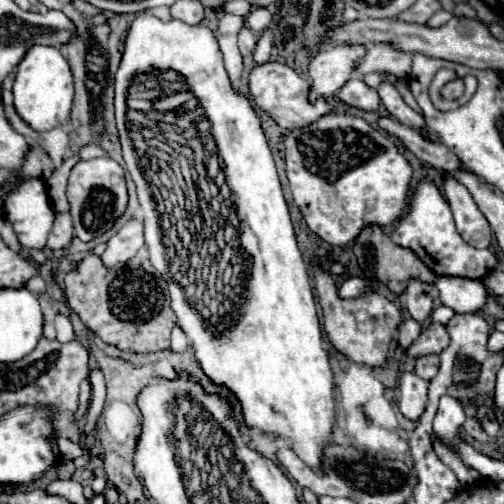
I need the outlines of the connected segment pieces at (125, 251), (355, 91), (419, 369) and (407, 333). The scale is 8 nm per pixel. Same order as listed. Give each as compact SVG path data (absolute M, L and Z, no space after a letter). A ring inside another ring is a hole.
M130 220L108 240L108 246L106 246L104 254L100 256L100 260L102 260L102 264L106 264L106 268L114 268L114 266L126 264L130 258L134 258L142 246L144 246L142 222Z
M358 76L350 78L342 88L340 88L340 94L338 98L348 104L348 106L354 106L354 108L360 108L360 110L378 110L380 106L380 96L376 90L368 88Z
M428 354L428 356L422 356L416 360L416 374L422 378L422 380L432 380L438 372L438 366L440 366L440 360L436 354Z
M412 318L404 320L404 322L398 326L398 344L400 344L402 348L408 348L408 346L420 336L420 332L422 332L422 326L420 326L416 320L412 320Z

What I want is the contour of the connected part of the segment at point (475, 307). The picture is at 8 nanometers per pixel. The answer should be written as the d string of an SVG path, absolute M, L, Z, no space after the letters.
M440 276L436 280L436 288L440 290L442 304L452 308L456 314L478 312L488 300L488 292L480 280Z

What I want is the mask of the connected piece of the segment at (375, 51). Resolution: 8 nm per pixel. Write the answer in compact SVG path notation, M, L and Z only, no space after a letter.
M374 44L368 46L366 54L356 62L356 74L370 72L392 72L398 78L406 78L410 74L412 58L408 52L396 50L390 44Z

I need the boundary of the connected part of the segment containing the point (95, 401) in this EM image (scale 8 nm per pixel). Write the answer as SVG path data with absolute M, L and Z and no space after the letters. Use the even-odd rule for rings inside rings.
M94 368L88 376L88 380L92 384L92 400L90 400L90 410L88 410L84 434L88 434L96 426L98 416L100 416L102 406L104 406L104 398L106 398L106 382L104 382L104 376L102 376L100 368Z

